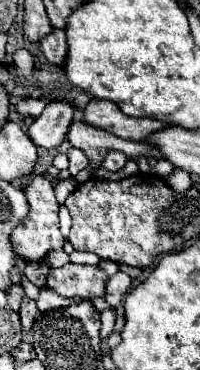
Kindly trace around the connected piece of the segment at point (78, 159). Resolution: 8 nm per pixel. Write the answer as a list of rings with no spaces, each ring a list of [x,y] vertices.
[[[69,149],[67,151],[67,155],[69,155],[69,173],[75,177],[79,171],[83,171],[85,167],[87,167],[87,157],[85,157],[85,153],[81,153],[81,149]]]

